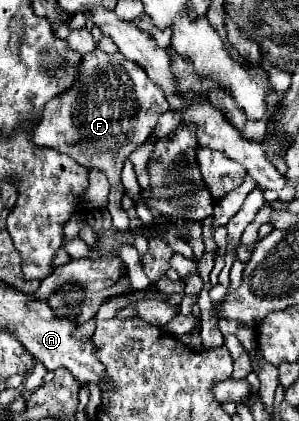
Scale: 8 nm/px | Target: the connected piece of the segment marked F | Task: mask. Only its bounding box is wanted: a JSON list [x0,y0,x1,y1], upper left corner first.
[32,49,170,231]

